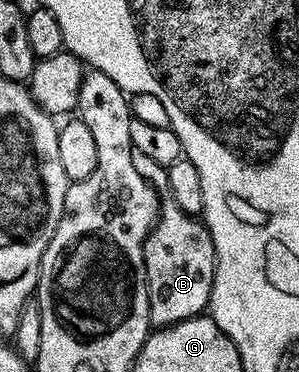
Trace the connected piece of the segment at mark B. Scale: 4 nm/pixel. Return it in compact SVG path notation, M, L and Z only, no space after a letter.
M135 149L132 155L132 163L136 167L136 172L140 175L144 175L144 179L148 184L158 192L158 220L156 224L150 228L150 234L146 237L146 242L144 243L144 267L146 268L146 286L148 287L148 303L150 304L150 324L154 329L164 329L167 325L175 325L180 323L184 319L192 319L199 315L205 314L207 312L210 303L210 292L212 291L212 283L214 282L214 248L212 247L212 241L208 241L208 234L210 234L209 229L206 228L205 224L200 227L194 225L194 229L190 227L190 223L178 219L178 212L182 209L180 203L176 203L176 199L172 199L172 187L168 183L168 175L166 174L166 166L156 163L153 159L144 155L144 151Z

